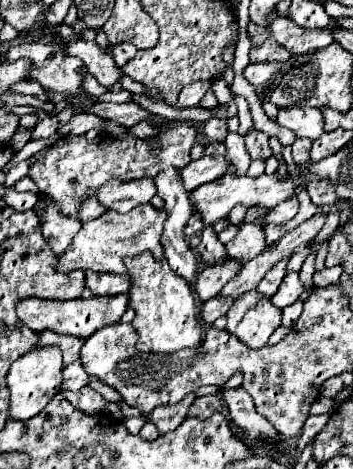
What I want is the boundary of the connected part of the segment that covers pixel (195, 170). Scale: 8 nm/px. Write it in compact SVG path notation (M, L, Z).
M213 142L207 146L203 158L187 164L179 174L181 174L185 190L191 192L193 188L213 182L219 176L223 176L227 172L227 168L229 168L229 162L225 160L225 144Z

